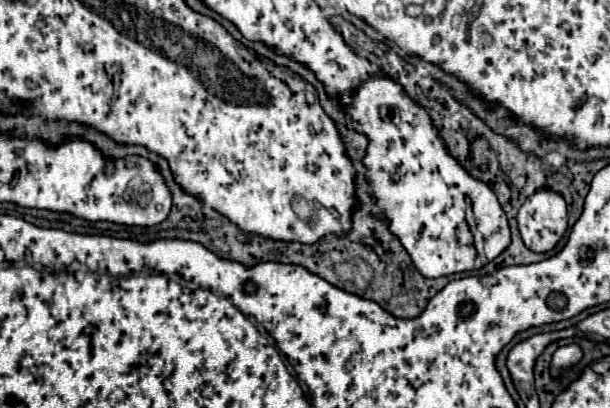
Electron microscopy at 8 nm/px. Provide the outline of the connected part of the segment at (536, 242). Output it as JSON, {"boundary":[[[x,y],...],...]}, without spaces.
{"boundary":[[[540,190],[522,204],[516,220],[526,248],[550,252],[568,230],[566,202],[556,192]]]}

